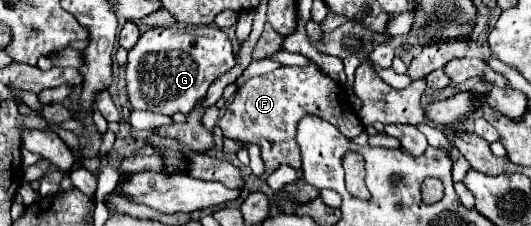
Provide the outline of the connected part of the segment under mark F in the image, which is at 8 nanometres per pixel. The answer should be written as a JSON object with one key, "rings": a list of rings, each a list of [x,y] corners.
{"rings":[[[309,61],[305,67],[277,67],[267,75],[247,81],[239,87],[233,101],[227,105],[227,111],[219,119],[219,125],[223,135],[229,139],[259,143],[265,165],[263,181],[267,181],[267,177],[281,165],[301,169],[301,157],[295,143],[295,127],[297,121],[307,113],[329,119],[329,123],[333,123],[345,137],[357,137],[363,131],[359,117],[351,109],[345,87],[325,75],[315,65],[315,61]]]}

